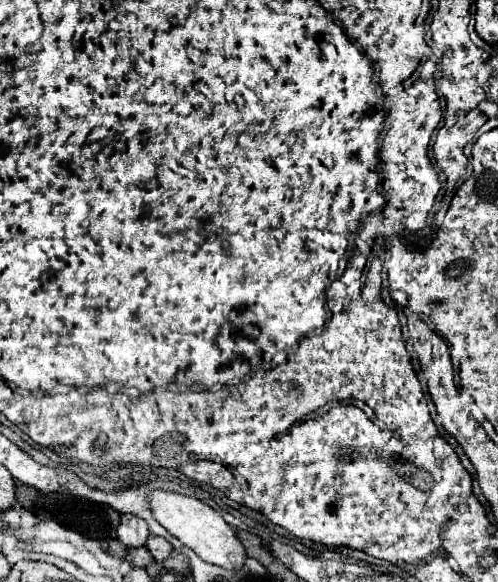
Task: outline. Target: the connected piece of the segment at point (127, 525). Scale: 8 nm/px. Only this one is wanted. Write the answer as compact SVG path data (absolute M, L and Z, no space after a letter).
M122 515L118 527L118 541L126 547L144 547L150 537L146 521L134 515Z

